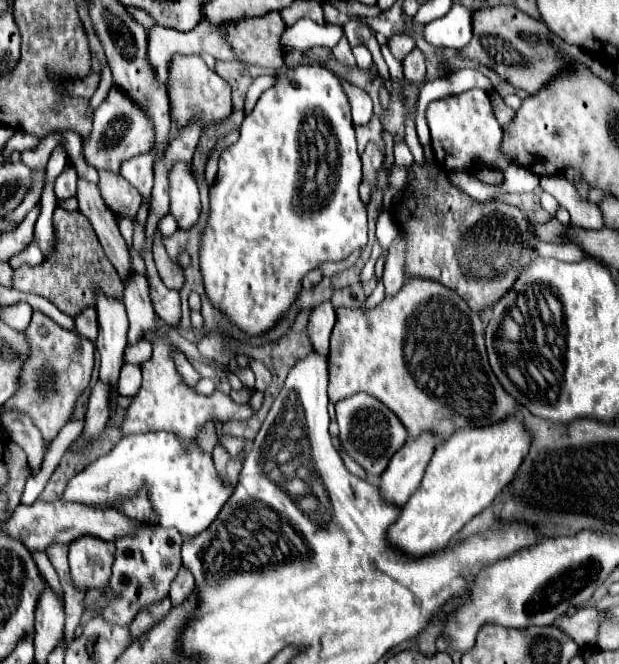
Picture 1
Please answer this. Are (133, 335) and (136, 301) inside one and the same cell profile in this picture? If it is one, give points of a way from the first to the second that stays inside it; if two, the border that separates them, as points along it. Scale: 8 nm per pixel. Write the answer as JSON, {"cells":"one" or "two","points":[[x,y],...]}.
{"cells":"one","points":[[137,318]]}

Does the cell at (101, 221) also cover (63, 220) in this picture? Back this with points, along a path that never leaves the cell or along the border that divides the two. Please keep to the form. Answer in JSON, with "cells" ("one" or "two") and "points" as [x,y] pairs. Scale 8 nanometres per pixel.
{"cells":"two","points":[[79,210],[82,215],[88,218],[106,257],[108,257],[110,263],[112,263],[114,269],[116,269],[118,275],[123,280]]}

